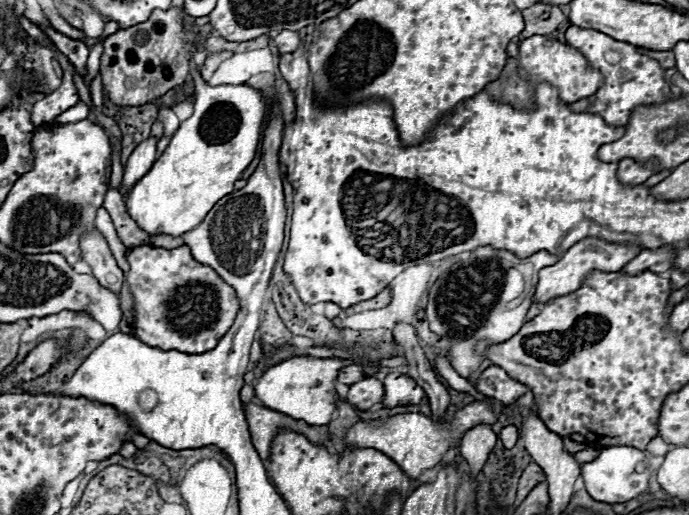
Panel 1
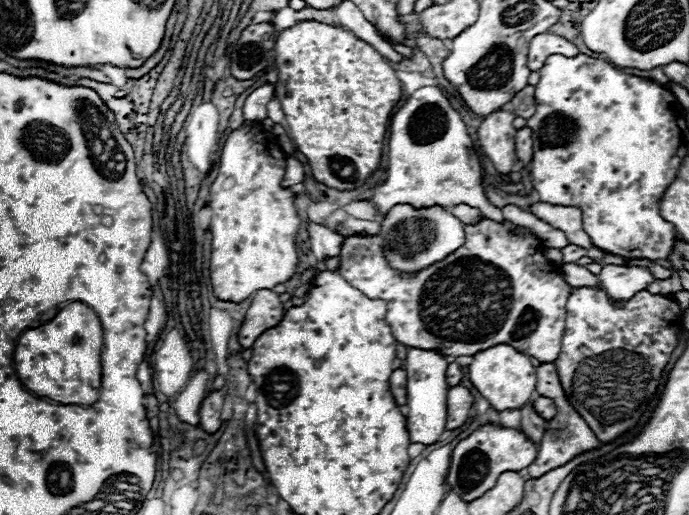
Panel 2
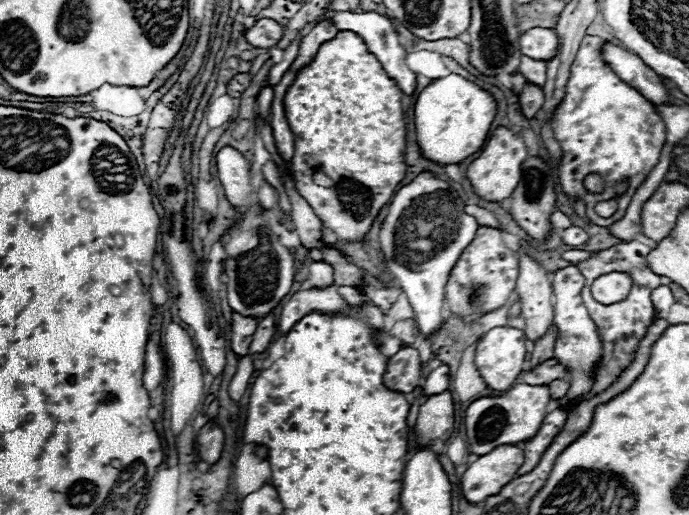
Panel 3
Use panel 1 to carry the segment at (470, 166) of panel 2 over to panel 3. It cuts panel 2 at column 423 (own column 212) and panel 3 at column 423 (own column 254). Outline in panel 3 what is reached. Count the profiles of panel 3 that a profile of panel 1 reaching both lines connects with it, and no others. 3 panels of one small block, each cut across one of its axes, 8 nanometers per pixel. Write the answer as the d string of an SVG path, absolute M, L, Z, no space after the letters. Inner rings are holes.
M448 74L444 78L434 80L418 94L414 108L414 124L422 154L428 160L440 164L462 162L464 158L468 158L470 154L484 146L490 132L490 124L496 118L496 112L498 104L494 96L488 90L480 88L478 84L458 74Z

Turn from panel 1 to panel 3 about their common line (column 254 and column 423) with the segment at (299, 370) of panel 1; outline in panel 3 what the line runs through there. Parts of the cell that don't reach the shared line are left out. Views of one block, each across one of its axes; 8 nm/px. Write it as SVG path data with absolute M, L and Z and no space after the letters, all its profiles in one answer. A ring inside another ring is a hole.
M446 364L434 368L428 378L422 382L422 390L424 396L434 396L434 394L442 394L448 390L450 384L450 368Z

